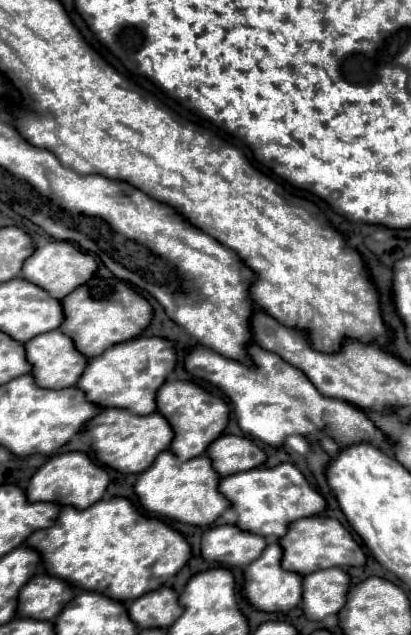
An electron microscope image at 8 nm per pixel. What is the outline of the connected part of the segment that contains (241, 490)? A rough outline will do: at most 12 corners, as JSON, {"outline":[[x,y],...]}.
{"outline":[[292,464],[226,476],[218,492],[238,528],[284,536],[326,510]]}

